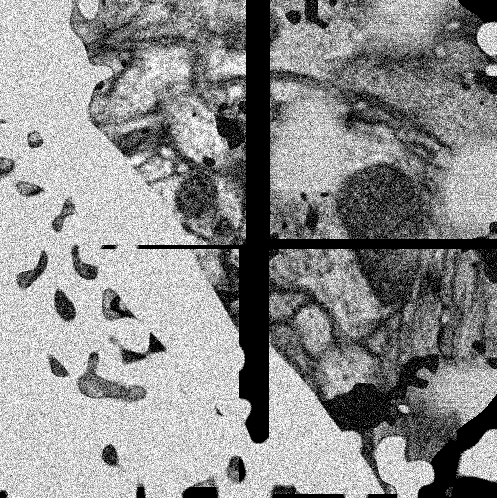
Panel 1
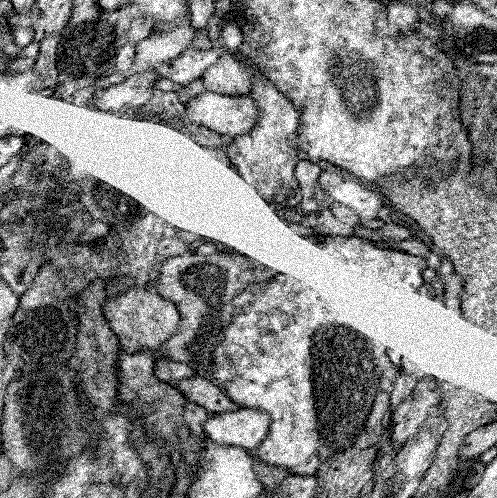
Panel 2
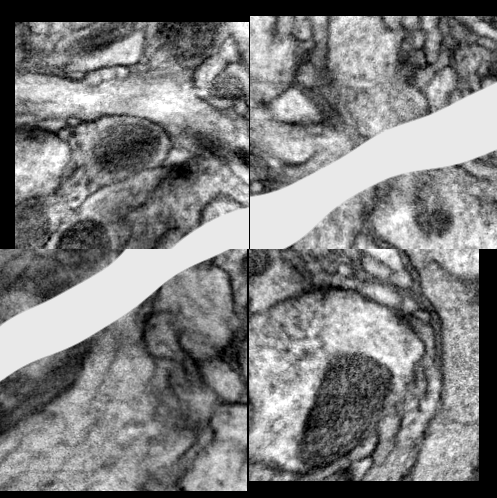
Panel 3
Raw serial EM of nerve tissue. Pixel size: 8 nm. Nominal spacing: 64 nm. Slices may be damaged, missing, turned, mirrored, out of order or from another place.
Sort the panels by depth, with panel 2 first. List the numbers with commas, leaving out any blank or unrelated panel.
2, 3, 1

